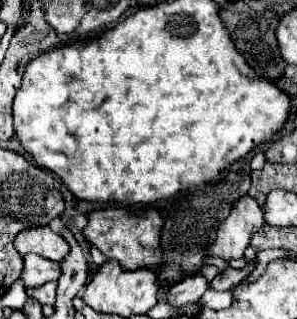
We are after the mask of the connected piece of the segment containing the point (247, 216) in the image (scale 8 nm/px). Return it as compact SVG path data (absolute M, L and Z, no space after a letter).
M242 196L232 206L228 218L218 226L216 240L208 248L208 256L216 256L226 262L232 258L242 258L252 234L258 232L262 224L264 216L258 202L250 196Z

